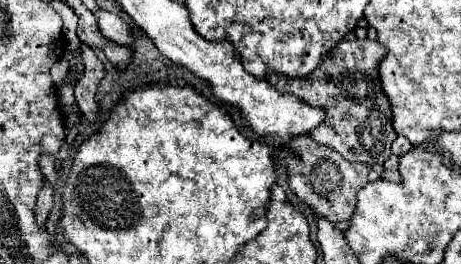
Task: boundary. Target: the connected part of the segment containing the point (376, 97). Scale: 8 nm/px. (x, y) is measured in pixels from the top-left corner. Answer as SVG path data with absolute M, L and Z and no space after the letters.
M369 38L365 40L343 40L333 48L333 54L329 54L317 70L303 78L289 78L285 74L269 74L267 80L273 84L279 92L293 92L295 96L301 96L307 104L317 104L319 108L325 108L325 120L321 126L317 126L309 136L317 140L319 144L325 144L333 150L337 150L345 160L349 162L363 162L363 164L383 164L391 156L391 142L395 140L393 130L393 114L389 98L385 96L379 80L379 62L387 56L387 48L379 42L373 42Z

